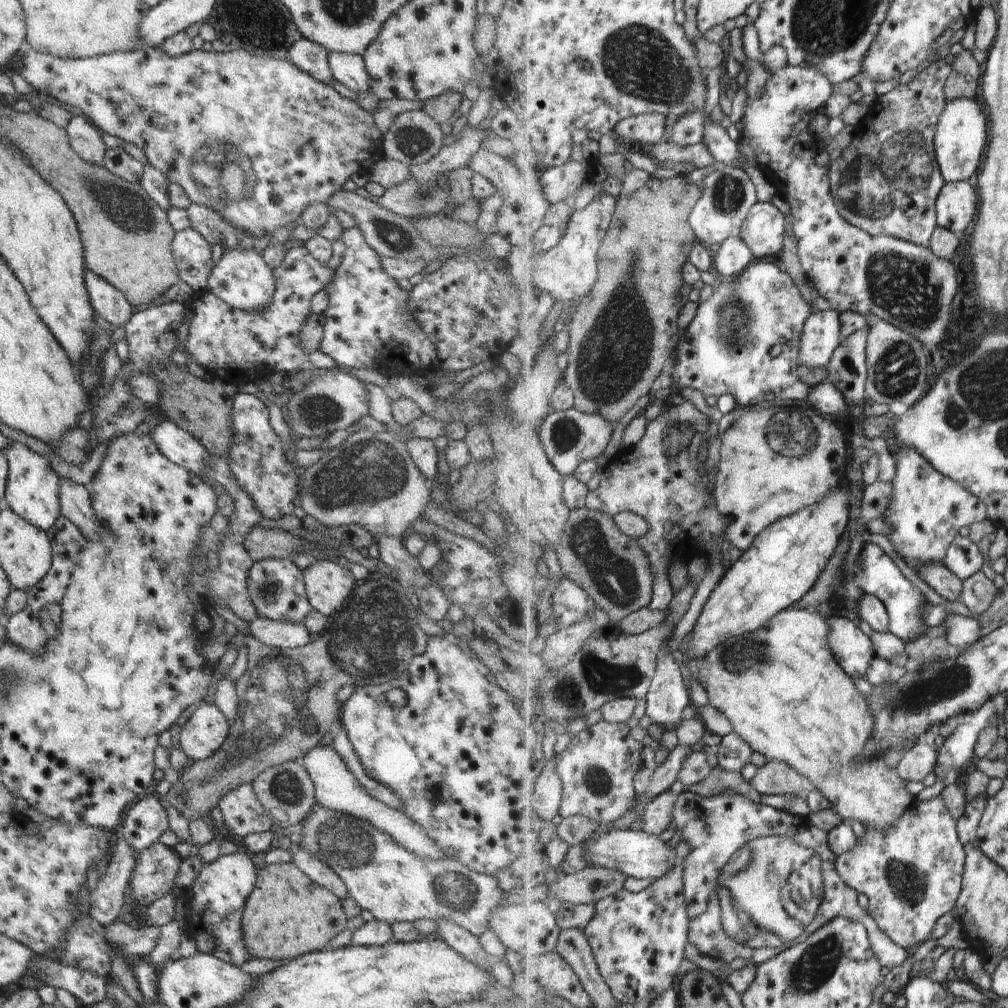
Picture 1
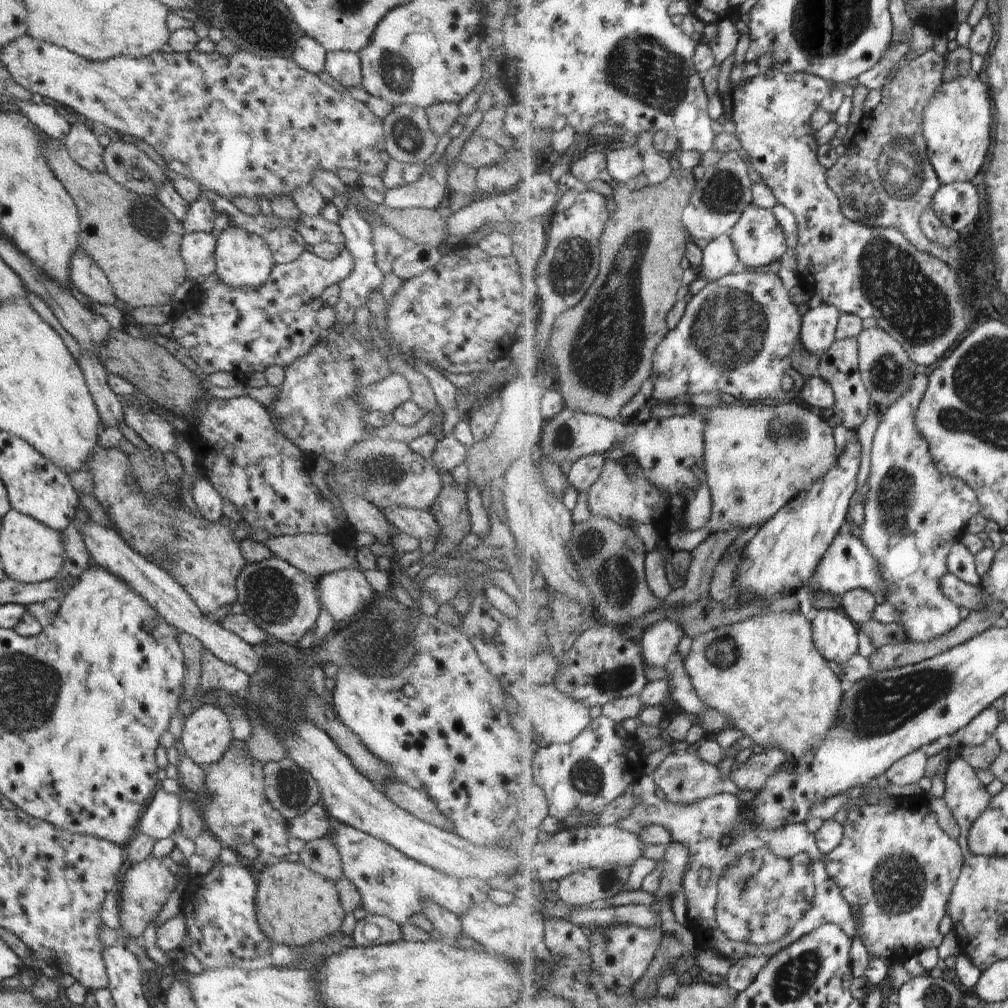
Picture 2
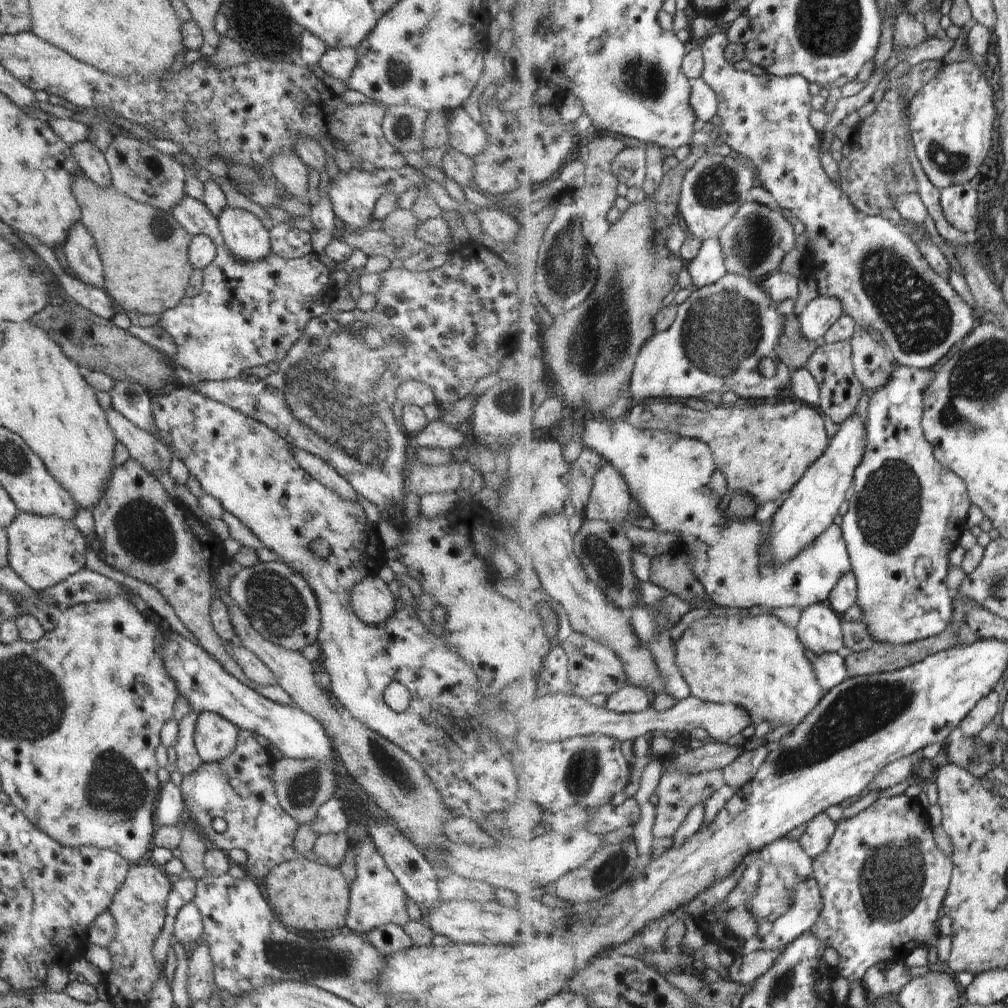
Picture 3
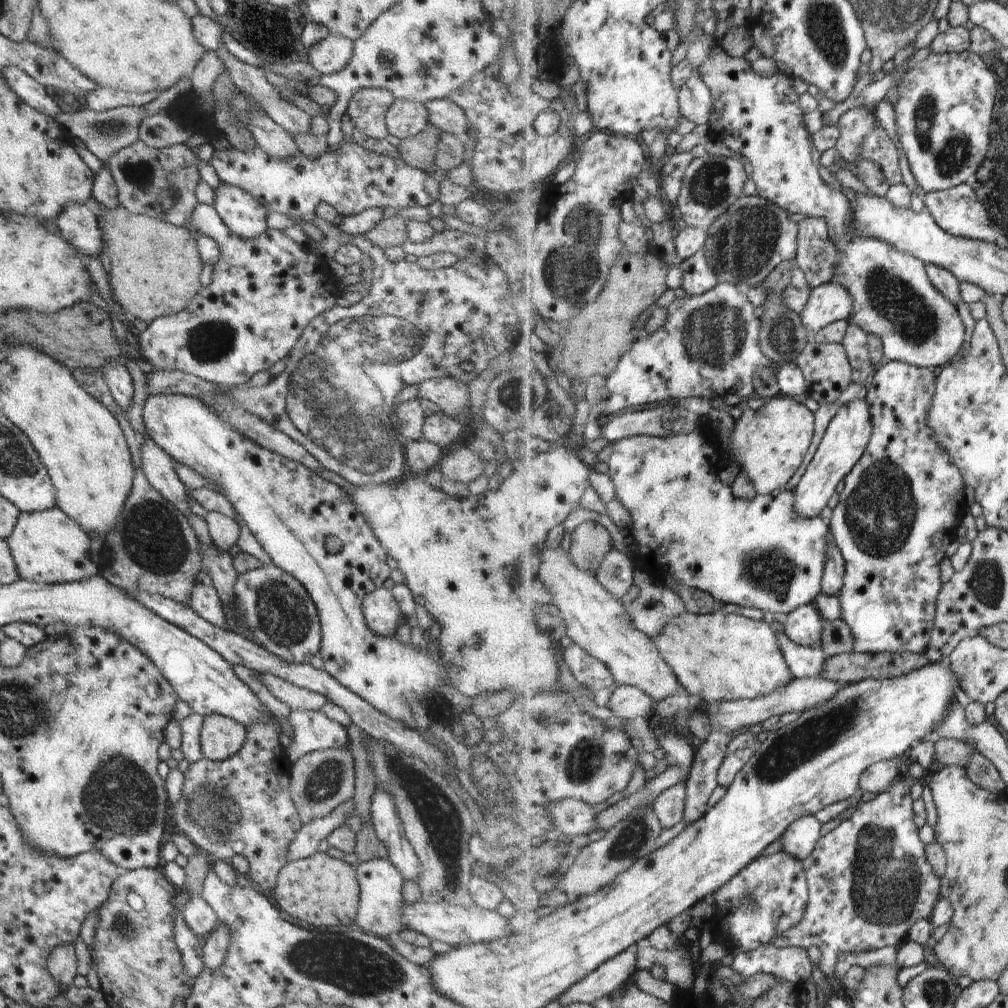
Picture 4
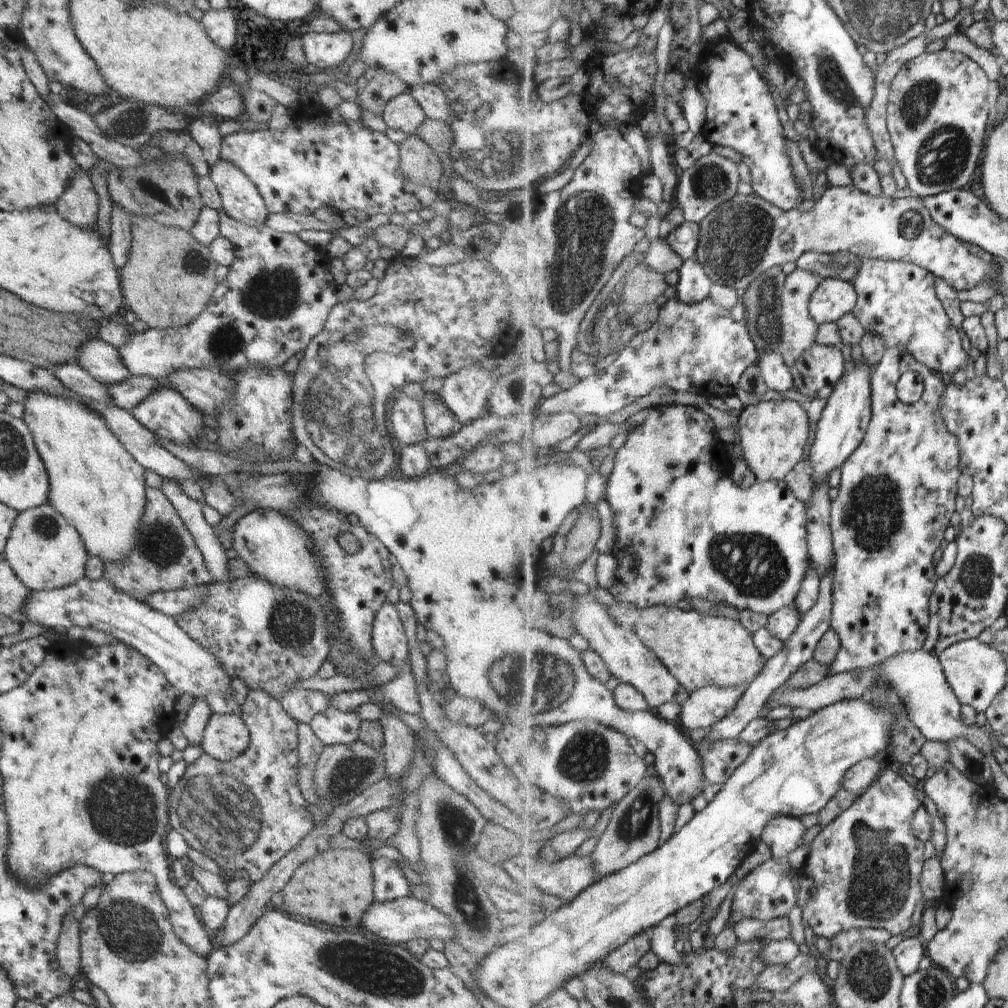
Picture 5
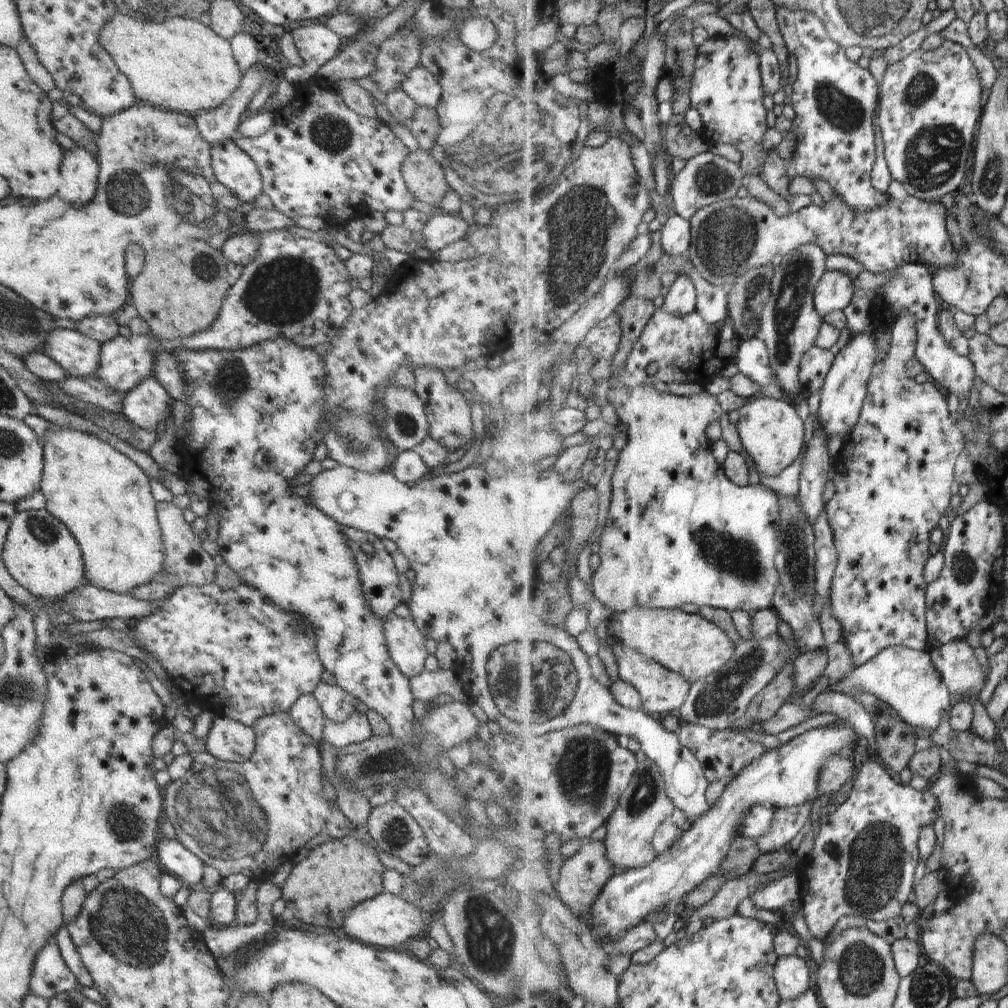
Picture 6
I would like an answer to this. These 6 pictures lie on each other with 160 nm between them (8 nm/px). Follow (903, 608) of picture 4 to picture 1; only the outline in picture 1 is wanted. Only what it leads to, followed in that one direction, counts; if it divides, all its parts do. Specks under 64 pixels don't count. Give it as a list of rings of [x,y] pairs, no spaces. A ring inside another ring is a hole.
[[[902,444],[900,448],[896,448],[893,458],[897,463],[897,473],[892,481],[895,489],[888,507],[887,520],[884,520],[893,528],[888,536],[894,543],[894,548],[914,568],[946,564],[949,548],[960,536],[960,530],[989,518],[987,502],[964,488],[960,481],[940,473],[914,447]],[[951,613],[943,624],[947,626],[949,632],[951,653],[956,657],[988,634],[983,632],[981,620],[968,616]]]

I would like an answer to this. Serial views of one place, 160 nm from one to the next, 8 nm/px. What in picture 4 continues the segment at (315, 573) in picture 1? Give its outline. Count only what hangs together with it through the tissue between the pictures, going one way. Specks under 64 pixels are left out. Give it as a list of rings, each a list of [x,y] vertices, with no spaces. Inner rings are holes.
[[[382,586],[368,593],[364,597],[361,611],[366,624],[378,636],[397,636],[398,619],[402,614],[390,589]]]

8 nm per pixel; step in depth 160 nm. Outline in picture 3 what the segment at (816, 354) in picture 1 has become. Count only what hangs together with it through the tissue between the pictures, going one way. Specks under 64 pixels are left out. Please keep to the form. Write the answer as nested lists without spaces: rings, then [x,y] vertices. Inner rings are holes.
[[[820,295],[799,316],[804,334],[813,341],[823,344],[828,331],[846,314],[843,300],[838,297]]]

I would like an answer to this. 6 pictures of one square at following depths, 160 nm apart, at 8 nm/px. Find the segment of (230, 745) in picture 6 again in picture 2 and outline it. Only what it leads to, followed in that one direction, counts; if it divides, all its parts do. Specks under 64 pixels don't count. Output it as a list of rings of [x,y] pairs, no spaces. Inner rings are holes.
[[[203,704],[185,719],[182,746],[202,767],[219,761],[234,742],[229,718],[216,705]]]

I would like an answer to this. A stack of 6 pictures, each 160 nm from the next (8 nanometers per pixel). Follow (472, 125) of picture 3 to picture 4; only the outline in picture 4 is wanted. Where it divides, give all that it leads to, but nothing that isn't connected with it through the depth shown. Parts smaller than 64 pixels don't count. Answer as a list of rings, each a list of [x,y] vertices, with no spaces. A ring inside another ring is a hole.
[[[449,98],[434,99],[423,104],[428,111],[430,124],[441,131],[456,135],[464,139],[468,128],[468,121],[463,110]]]

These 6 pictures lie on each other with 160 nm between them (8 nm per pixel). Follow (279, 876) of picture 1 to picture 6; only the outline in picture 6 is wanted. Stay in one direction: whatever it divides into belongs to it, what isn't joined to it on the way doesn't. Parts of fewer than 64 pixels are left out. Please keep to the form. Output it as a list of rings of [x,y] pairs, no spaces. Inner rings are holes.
[[[346,836],[342,839],[331,839],[311,849],[302,862],[295,864],[284,882],[281,899],[286,903],[286,910],[294,918],[318,928],[321,926],[338,931],[344,916],[354,906],[383,893],[384,870],[376,852],[358,838]]]

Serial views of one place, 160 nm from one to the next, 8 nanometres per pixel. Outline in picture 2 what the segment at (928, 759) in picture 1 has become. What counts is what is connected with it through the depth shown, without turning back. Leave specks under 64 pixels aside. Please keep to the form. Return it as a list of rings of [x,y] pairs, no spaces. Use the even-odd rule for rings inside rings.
[[[925,748],[905,756],[887,772],[888,780],[891,783],[898,784],[898,786],[920,782],[926,776],[928,757]]]

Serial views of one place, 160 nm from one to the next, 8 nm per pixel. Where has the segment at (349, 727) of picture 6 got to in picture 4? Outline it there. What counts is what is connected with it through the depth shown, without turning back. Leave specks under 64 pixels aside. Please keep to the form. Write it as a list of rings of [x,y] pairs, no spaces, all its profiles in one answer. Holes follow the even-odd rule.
[[[322,710],[291,711],[290,722],[293,739],[283,740],[283,744],[292,764],[312,751],[348,747],[346,727],[330,719]]]

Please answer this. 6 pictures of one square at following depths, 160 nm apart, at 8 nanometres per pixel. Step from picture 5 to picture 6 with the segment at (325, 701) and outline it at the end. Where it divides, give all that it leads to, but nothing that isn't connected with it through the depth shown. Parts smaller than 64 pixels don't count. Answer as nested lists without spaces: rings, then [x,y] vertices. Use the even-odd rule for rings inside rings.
[[[302,694],[292,704],[289,711],[290,717],[300,726],[300,729],[310,736],[313,741],[323,740],[322,726],[324,726],[323,711],[318,706],[312,694]]]

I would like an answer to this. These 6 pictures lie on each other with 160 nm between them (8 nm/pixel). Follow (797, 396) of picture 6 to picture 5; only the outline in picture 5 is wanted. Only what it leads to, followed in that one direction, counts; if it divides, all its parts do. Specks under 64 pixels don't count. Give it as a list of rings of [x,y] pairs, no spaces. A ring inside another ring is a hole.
[[[796,267],[792,274],[787,274],[784,292],[782,292],[782,314],[780,314],[780,324],[782,324],[782,334],[780,334],[779,353],[783,354],[785,361],[792,368],[799,358],[817,342],[816,336],[819,332],[819,325],[811,315],[811,300],[813,294],[818,290],[823,278],[811,270]]]

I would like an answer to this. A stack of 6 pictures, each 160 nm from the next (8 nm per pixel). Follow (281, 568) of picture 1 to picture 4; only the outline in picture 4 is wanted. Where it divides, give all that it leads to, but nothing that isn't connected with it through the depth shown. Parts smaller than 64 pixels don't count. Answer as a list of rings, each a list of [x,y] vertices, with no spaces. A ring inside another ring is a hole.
[[[266,564],[250,572],[239,574],[233,589],[234,595],[232,595],[231,603],[223,607],[228,632],[240,633],[241,629],[249,629],[252,642],[278,656],[285,663],[303,665],[308,663],[314,655],[321,654],[322,633],[318,609],[308,591],[291,574],[284,572],[274,564]]]

